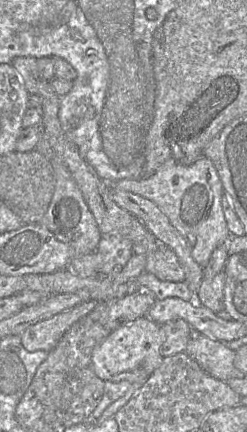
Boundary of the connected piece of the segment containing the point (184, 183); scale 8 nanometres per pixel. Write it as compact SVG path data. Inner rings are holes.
M204 155L190 165L168 160L147 179L122 179L108 184L112 189L132 192L155 203L186 239L192 257L202 268L213 250L230 238L222 209L222 182L213 163Z

